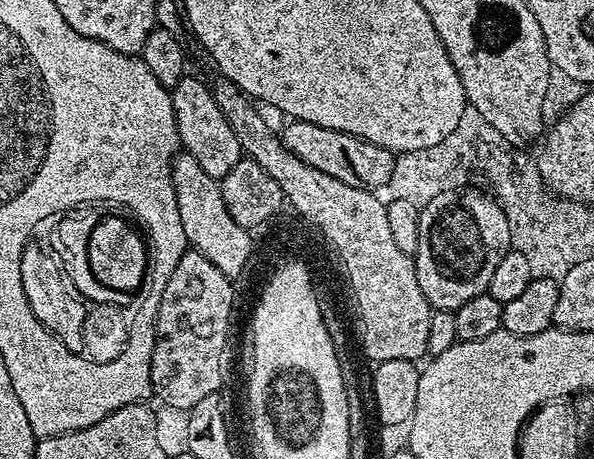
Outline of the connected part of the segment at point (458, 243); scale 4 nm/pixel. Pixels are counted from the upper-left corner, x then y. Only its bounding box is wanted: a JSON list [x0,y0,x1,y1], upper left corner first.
[415,188,511,311]

